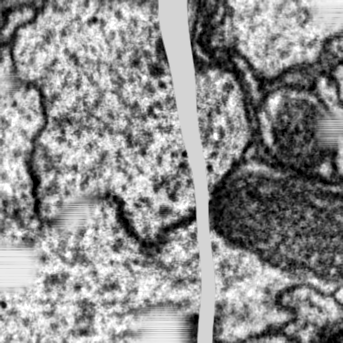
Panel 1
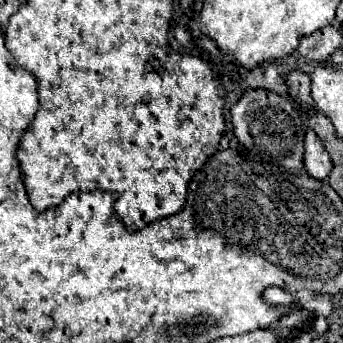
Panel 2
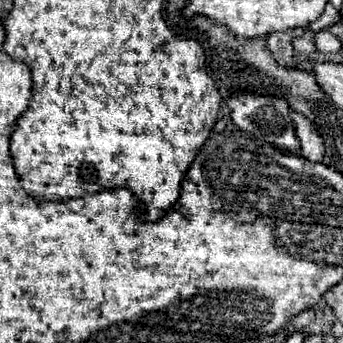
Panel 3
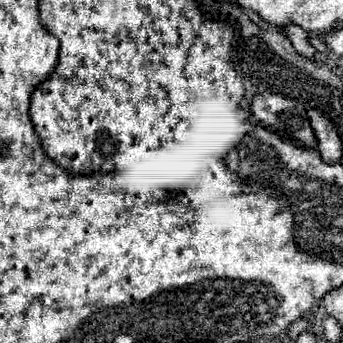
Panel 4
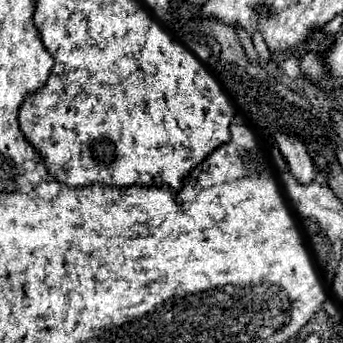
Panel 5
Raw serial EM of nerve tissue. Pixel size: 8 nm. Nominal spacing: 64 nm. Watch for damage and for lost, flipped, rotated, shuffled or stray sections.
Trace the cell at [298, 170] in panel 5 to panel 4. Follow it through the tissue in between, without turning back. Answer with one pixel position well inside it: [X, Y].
[329, 144]

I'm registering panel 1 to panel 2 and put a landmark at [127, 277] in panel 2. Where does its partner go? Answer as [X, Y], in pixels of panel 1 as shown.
[143, 284]

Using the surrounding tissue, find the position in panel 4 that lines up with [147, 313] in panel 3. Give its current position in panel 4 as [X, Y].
[149, 298]

